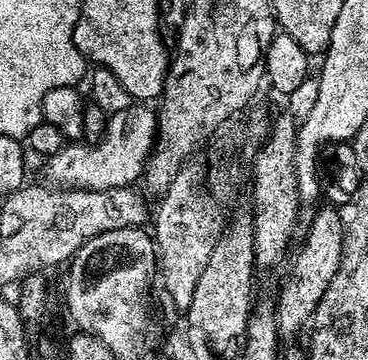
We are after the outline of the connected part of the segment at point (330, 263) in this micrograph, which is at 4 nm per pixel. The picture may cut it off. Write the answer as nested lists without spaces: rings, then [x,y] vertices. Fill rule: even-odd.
[[[324,205],[312,219],[298,255],[295,257],[288,277],[280,289],[278,301],[274,310],[276,313],[276,328],[281,340],[286,343],[292,340],[303,328],[311,322],[316,304],[322,294],[329,288],[334,273],[341,263],[341,253],[344,251],[344,226],[341,223],[339,210],[332,205]]]

